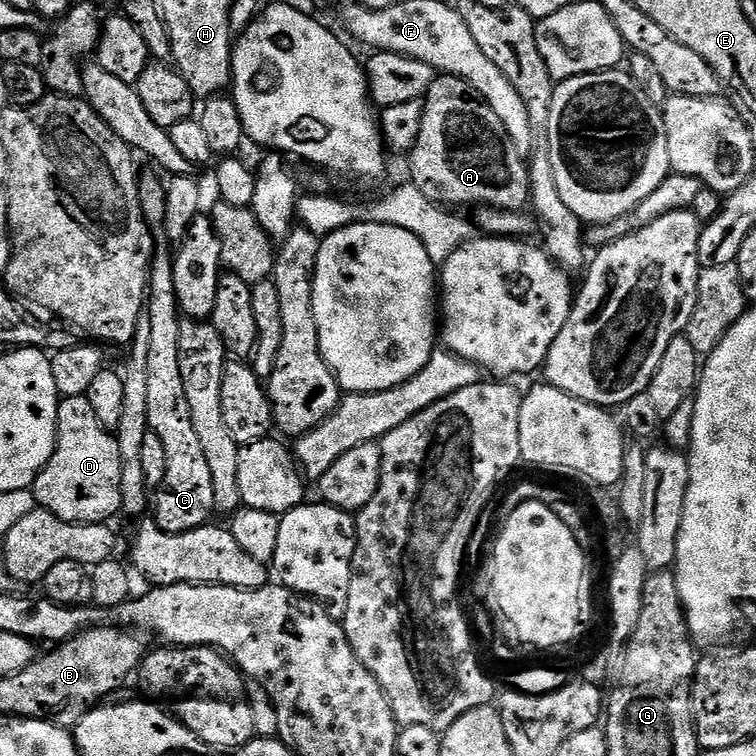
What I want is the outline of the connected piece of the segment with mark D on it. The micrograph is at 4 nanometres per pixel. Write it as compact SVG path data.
M87 396L63 397L58 406L56 419L56 449L31 486L36 495L36 503L50 514L71 524L108 524L111 516L119 517L122 506L122 462L118 454L118 442L109 429L103 428L94 418L94 406L90 406Z

